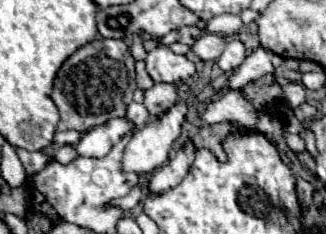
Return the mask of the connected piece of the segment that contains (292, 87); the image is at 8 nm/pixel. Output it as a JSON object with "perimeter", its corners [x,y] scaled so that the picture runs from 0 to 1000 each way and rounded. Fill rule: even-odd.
{"perimeter":[[[883,350],[865,385],[871,385],[865,427],[871,427],[890,462],[908,462],[908,453],[920,453],[920,444],[933,436],[933,393],[939,393],[939,376],[933,376],[920,350]]]}

